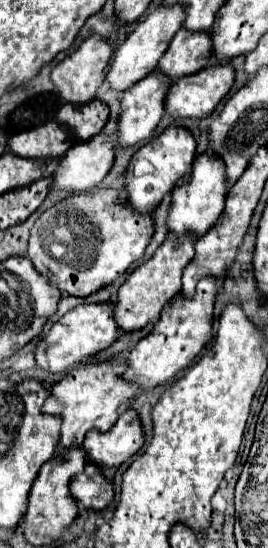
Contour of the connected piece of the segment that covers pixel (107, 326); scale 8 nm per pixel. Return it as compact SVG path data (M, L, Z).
M91 303L91 305L77 305L73 311L63 315L49 335L39 343L35 349L35 361L41 369L51 373L61 373L73 365L83 363L87 357L95 355L97 351L107 349L117 341L117 333L121 333L111 303Z

